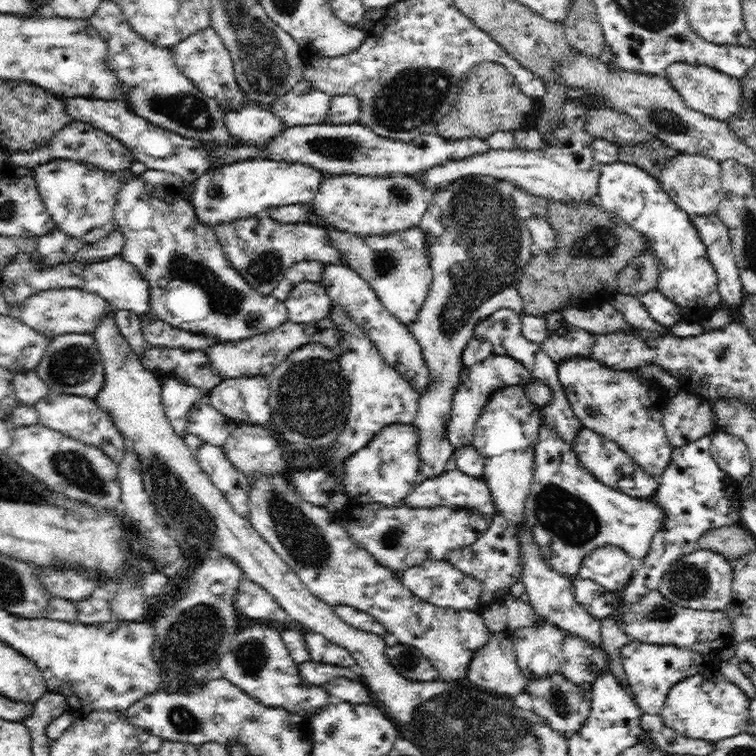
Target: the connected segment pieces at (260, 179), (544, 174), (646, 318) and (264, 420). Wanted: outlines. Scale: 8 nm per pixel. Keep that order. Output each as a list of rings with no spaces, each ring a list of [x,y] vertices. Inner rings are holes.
[[[252,159],[203,174],[192,184],[190,200],[196,210],[196,219],[214,227],[222,222],[257,217],[275,207],[310,204],[326,178],[328,175],[308,164]]]
[[[569,100],[564,104],[561,117],[566,117],[566,126],[556,130],[556,136],[546,146],[546,152],[530,150],[491,150],[473,155],[466,159],[456,159],[430,167],[428,171],[418,172],[418,182],[424,188],[443,189],[454,185],[462,178],[488,176],[500,182],[508,182],[511,188],[522,189],[526,194],[536,198],[558,200],[558,204],[586,203],[586,200],[598,196],[600,187],[601,164],[594,159],[592,151],[593,137],[584,130],[585,108],[578,100]]]
[[[618,293],[616,298],[611,299],[609,303],[614,305],[622,313],[626,322],[629,322],[633,328],[647,330],[648,332],[652,332],[654,336],[668,329],[658,324],[650,316],[650,313],[643,307],[643,304],[636,296]]]
[[[240,376],[226,378],[206,393],[209,404],[218,409],[222,415],[235,420],[237,425],[268,425],[271,421],[272,409],[267,403],[270,396],[268,376]]]

